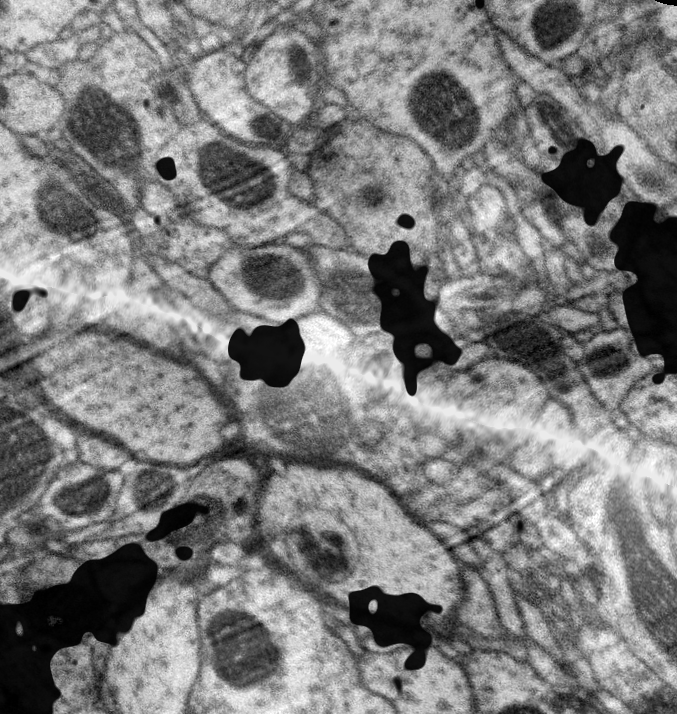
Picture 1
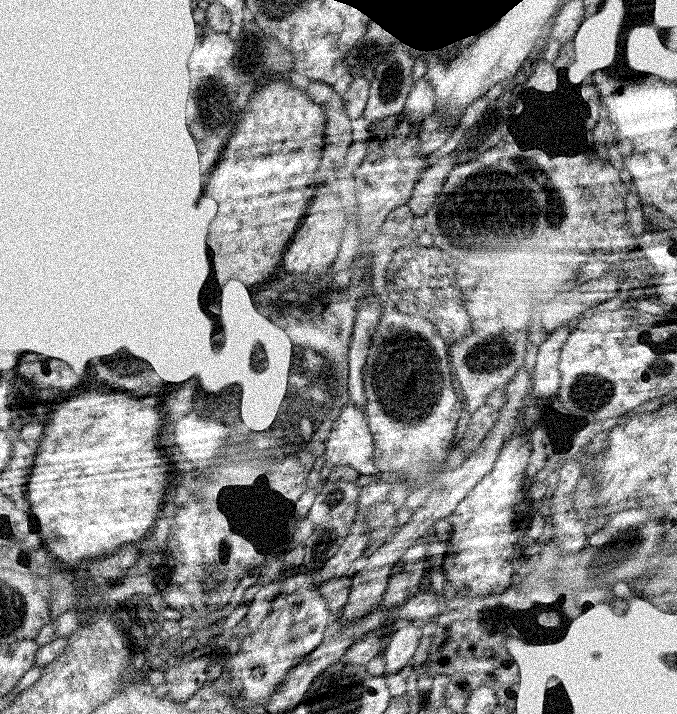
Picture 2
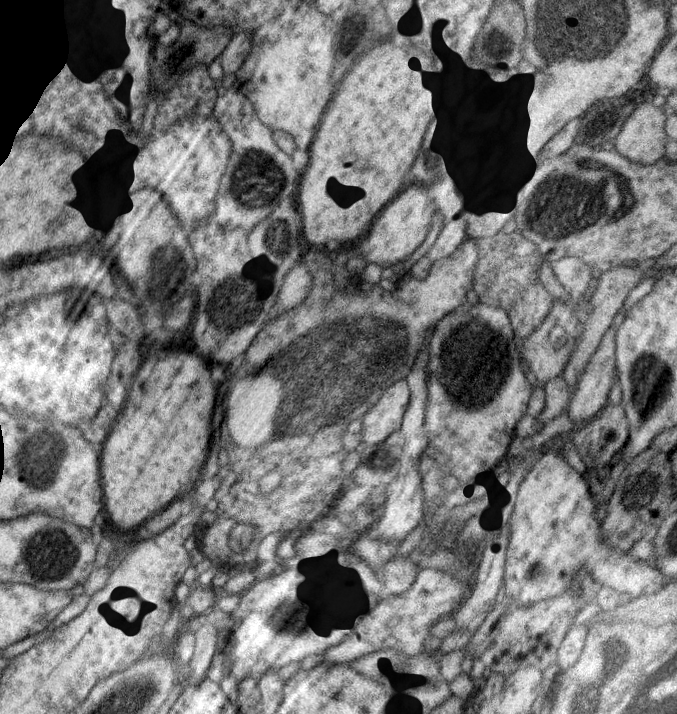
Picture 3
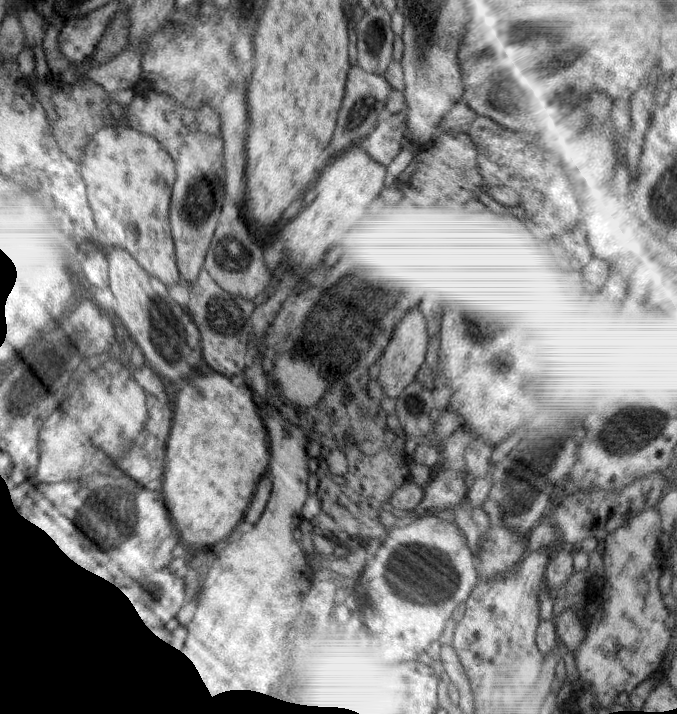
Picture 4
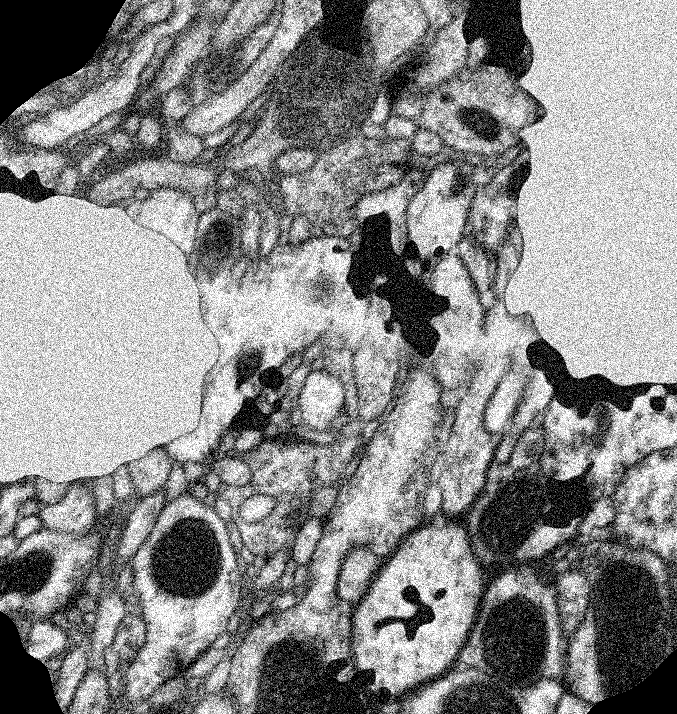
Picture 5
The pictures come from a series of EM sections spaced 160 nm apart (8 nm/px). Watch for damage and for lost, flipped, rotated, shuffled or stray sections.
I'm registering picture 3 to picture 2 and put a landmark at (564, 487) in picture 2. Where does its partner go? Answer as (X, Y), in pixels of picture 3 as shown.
(616, 489)

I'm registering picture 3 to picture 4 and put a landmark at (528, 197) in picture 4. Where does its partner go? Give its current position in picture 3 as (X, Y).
(524, 305)

